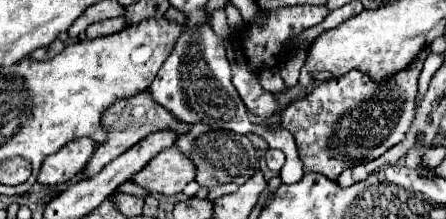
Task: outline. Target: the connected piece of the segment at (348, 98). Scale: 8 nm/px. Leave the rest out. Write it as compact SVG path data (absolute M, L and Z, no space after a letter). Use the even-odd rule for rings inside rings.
M228 42L232 82L246 108L260 118L278 116L282 128L286 128L296 140L304 172L320 172L330 180L336 180L346 168L352 168L358 162L368 162L382 156L386 150L390 150L404 138L416 114L418 76L422 72L422 64L428 52L430 50L424 48L404 70L380 82L372 80L368 74L362 74L360 70L350 70L340 78L332 78L316 86L302 100L296 100L288 106L280 106L274 94L266 92L260 86L258 76L250 74L250 70L246 70L242 62L238 62L238 54L234 54L234 42ZM334 138L346 138L344 148L334 146L336 144Z

